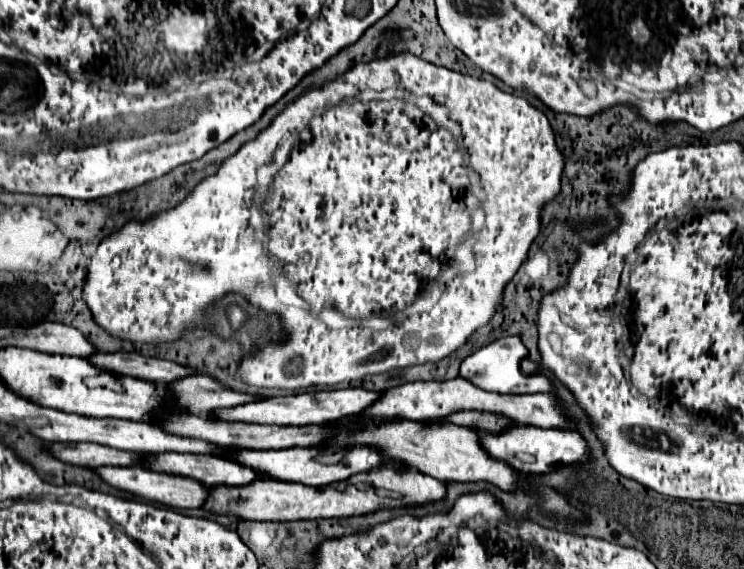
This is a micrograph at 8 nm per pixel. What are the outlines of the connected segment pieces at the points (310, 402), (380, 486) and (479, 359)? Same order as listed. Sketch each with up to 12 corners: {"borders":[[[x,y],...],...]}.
{"borders":[[[339,389],[217,409],[223,421],[313,425],[359,415],[379,391]],[[419,471],[329,487],[261,479],[211,487],[207,511],[253,521],[345,519],[443,501]],[[501,337],[461,363],[461,377],[493,393],[553,393],[545,373],[523,375],[529,355]]]}

